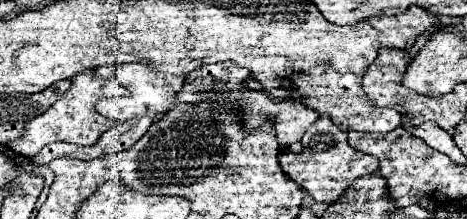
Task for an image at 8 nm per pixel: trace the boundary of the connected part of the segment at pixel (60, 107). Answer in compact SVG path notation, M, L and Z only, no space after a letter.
M96 72L76 74L70 82L72 82L70 90L60 100L56 100L44 114L26 122L26 126L22 130L20 138L38 138L38 152L50 142L70 142L70 144L78 144L78 146L96 144L98 138L114 126L114 122L110 122L108 118L100 116L94 110L96 102L102 96L128 96L130 94L130 90L126 90L126 86L122 86L116 78L100 78Z

